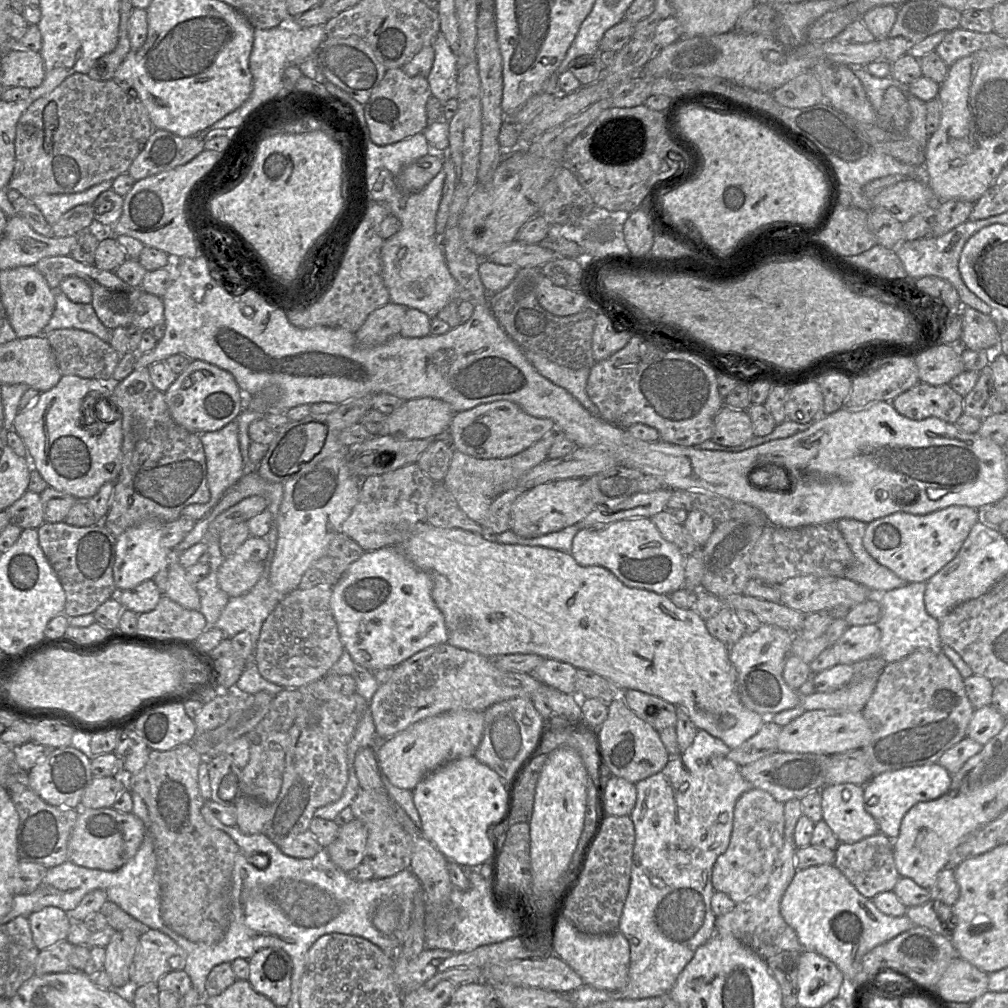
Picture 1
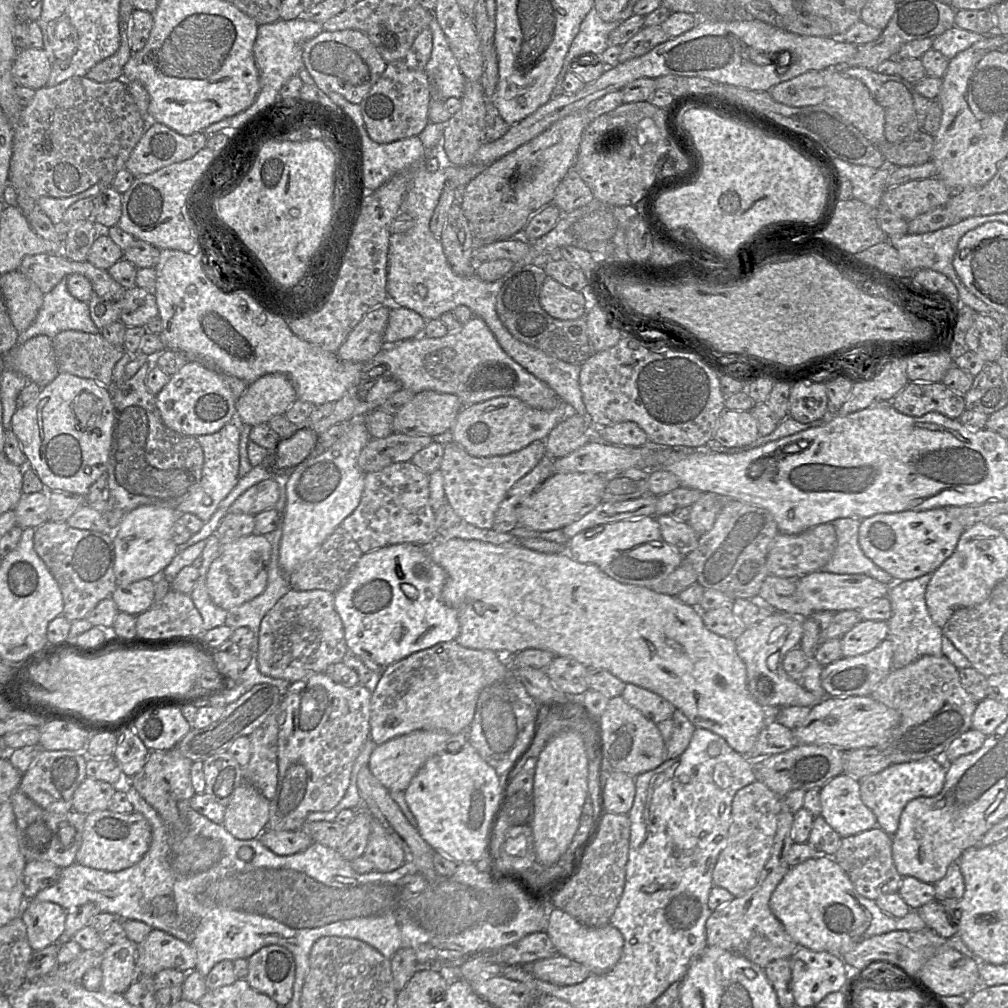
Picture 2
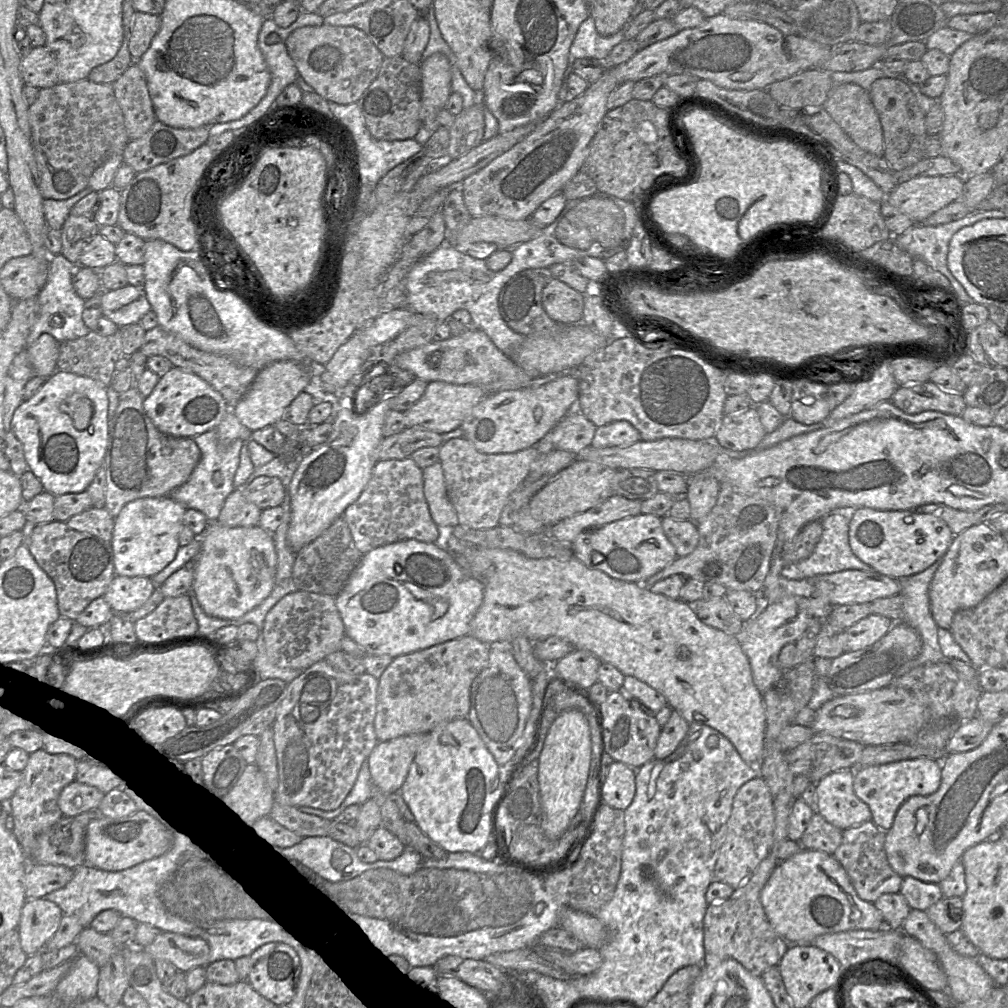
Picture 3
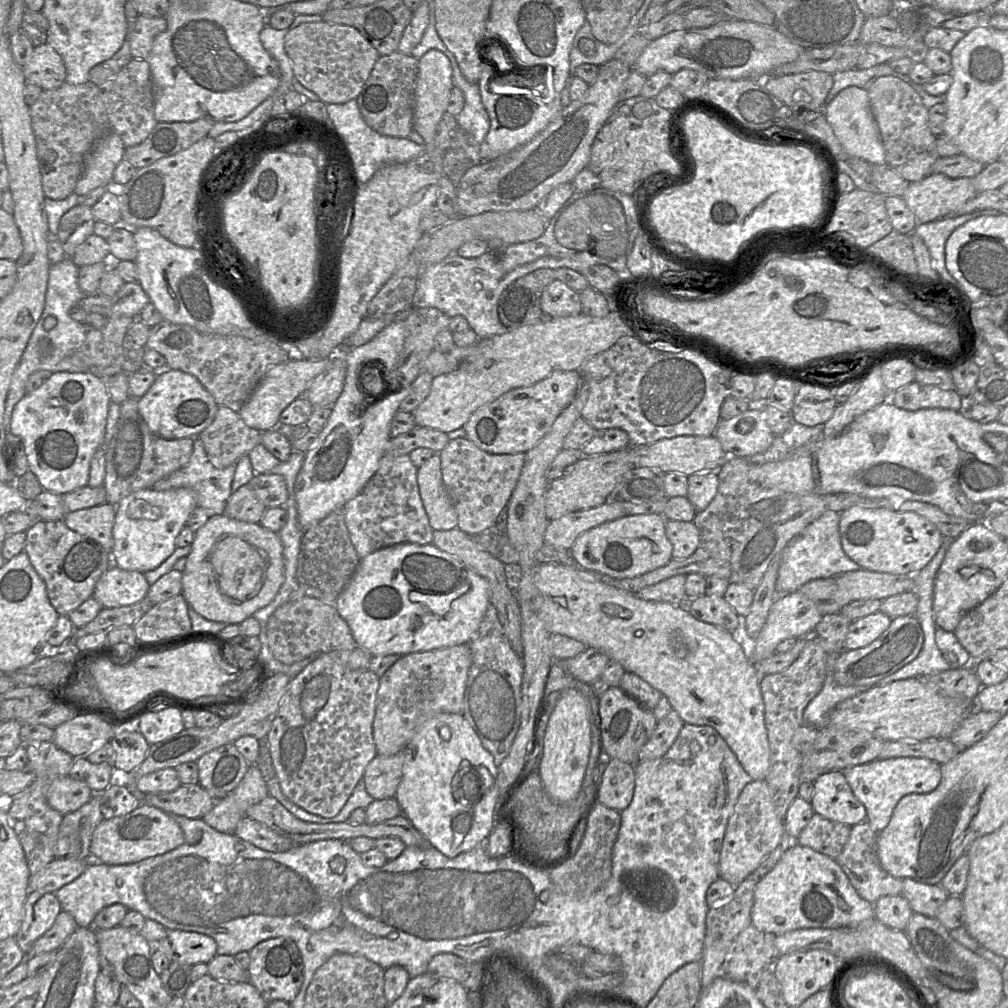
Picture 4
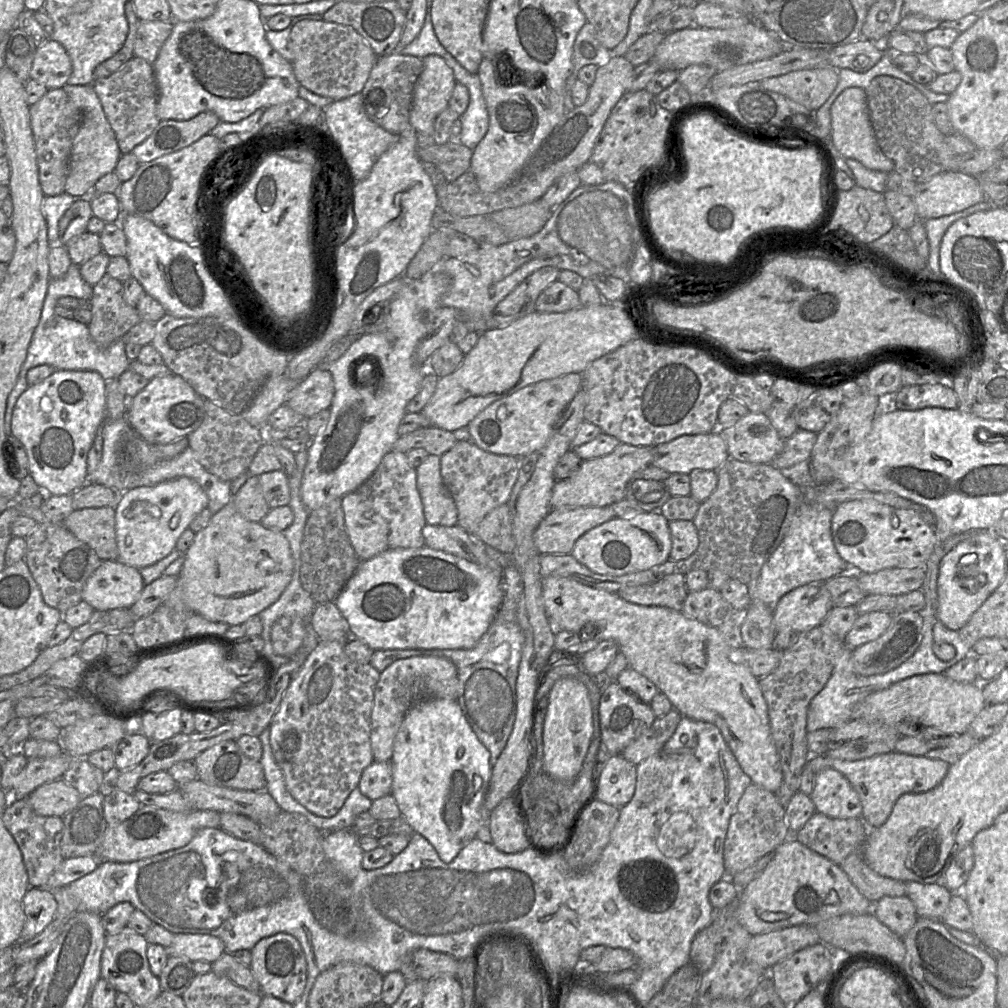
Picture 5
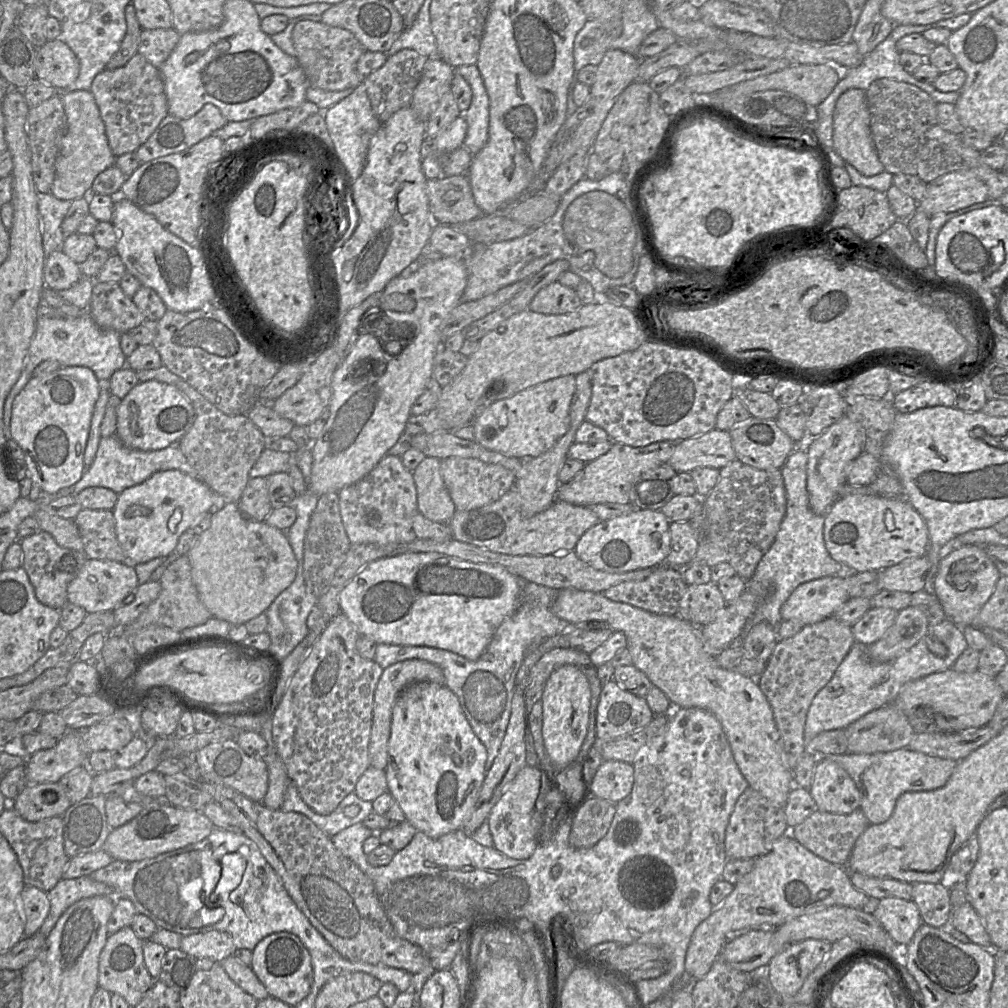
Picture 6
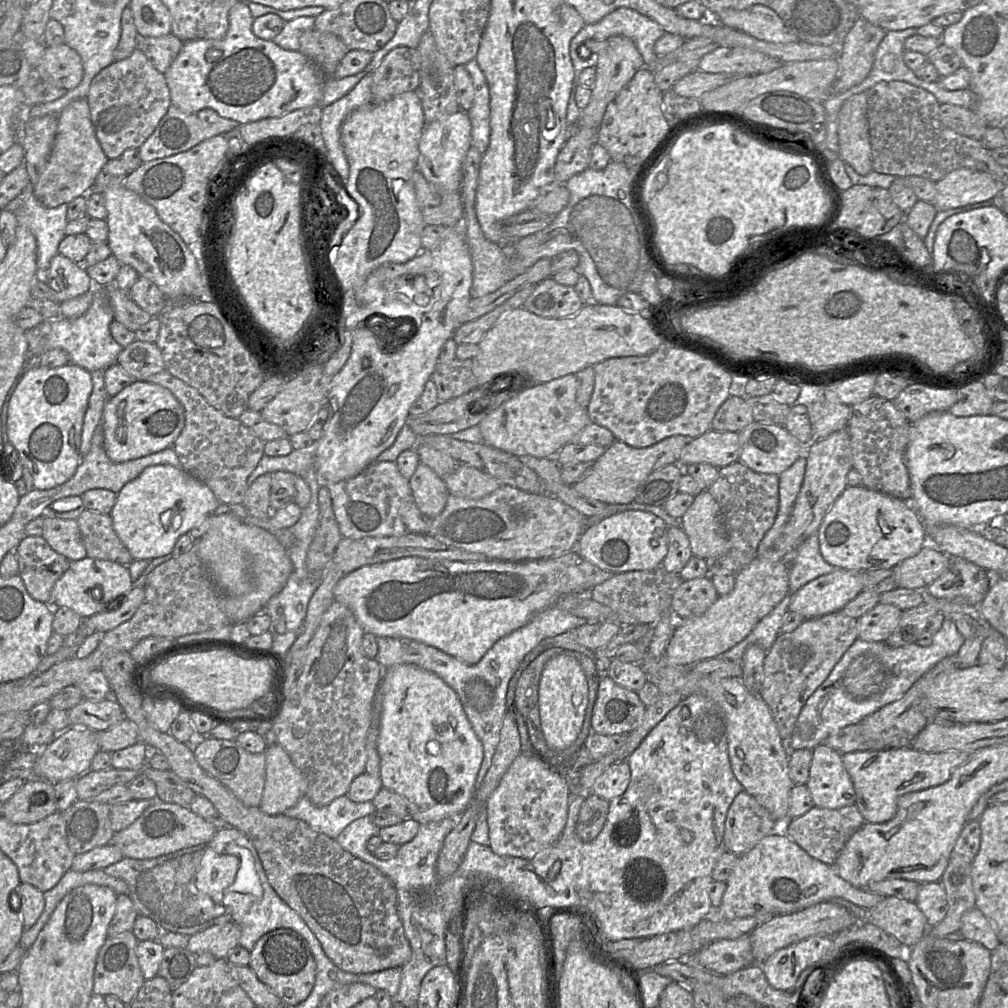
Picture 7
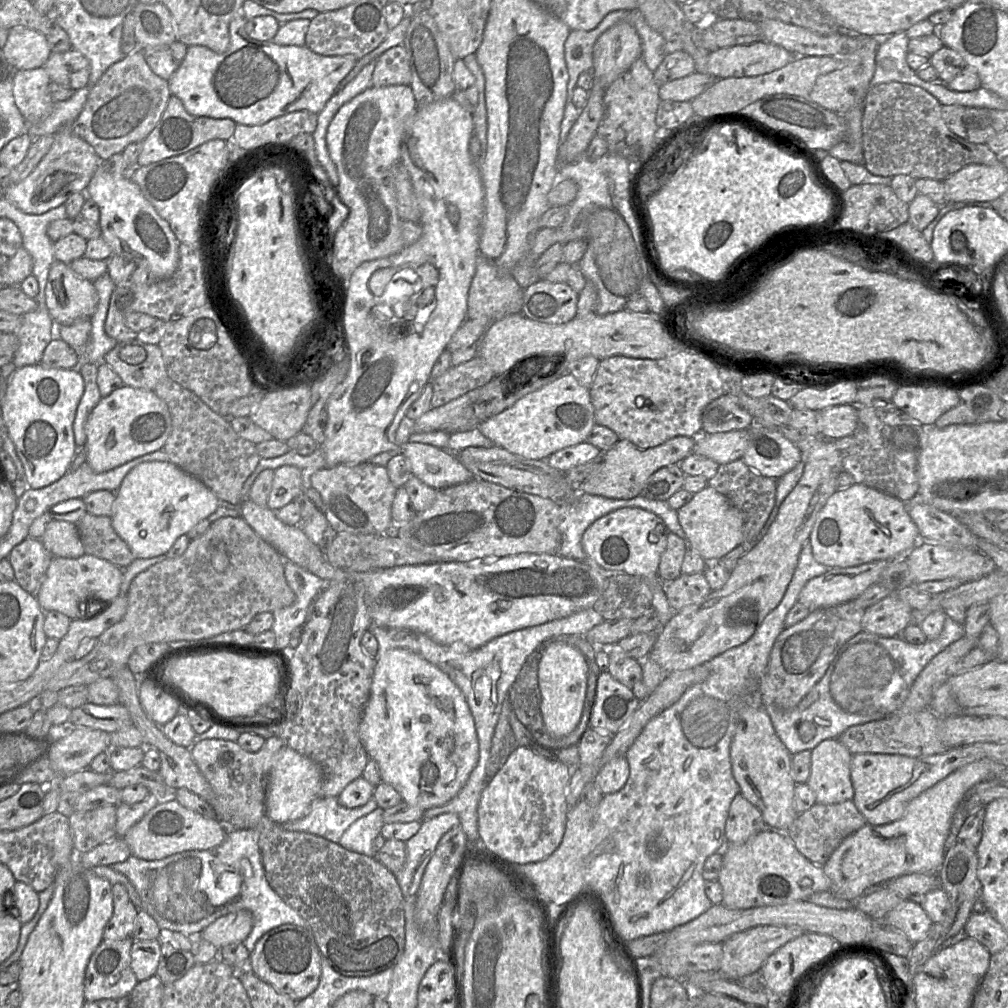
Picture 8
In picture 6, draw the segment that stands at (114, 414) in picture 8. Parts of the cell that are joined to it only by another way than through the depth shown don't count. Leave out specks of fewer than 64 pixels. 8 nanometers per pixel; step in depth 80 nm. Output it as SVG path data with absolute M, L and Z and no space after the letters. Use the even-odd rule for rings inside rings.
M149 380L139 382L117 407L115 435L129 448L153 451L176 445L195 420L189 400L173 385Z

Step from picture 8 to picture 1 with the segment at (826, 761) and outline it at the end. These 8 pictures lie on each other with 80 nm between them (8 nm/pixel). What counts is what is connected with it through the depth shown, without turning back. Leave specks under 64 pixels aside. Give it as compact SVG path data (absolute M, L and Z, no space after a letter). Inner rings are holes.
M852 783L828 785L820 790L822 819L839 843L852 844L879 831L863 806L863 787Z

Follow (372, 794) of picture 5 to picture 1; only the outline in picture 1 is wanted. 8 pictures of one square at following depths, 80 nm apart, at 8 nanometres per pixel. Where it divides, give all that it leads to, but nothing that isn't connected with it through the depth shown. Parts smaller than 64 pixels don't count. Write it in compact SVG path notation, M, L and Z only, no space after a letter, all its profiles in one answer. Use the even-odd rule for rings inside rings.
M456 710L418 721L406 730L379 741L379 769L398 788L413 790L429 773L447 762L474 756L483 736L484 711Z

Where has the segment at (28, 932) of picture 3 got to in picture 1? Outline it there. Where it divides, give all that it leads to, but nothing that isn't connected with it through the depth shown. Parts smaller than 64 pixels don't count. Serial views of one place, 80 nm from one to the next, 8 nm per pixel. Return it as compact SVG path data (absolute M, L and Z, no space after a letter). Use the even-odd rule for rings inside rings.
M48 906L33 912L27 919L33 942L39 951L67 940L70 916L64 910Z

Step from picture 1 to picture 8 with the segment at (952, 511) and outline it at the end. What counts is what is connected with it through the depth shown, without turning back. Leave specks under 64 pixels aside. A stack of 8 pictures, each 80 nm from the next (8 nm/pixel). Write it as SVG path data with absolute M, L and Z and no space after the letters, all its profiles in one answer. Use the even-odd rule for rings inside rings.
M857 483L845 489L838 489L834 494L832 494L828 498L827 502L825 503L825 505L817 515L817 518L815 520L813 529L811 531L811 534L808 540L808 542L812 546L812 553L815 560L820 564L825 565L829 568L854 567L854 566L870 563L877 560L894 560L897 557L905 557L905 555L907 555L907 553L910 550L912 550L919 541L920 541L920 537L919 537L917 526L911 519L908 513L908 505L905 502L878 489L871 488L863 484L857 484Z

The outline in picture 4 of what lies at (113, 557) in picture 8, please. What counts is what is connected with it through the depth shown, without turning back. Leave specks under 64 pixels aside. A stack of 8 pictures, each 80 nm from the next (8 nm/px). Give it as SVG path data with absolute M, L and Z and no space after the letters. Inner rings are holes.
M104 503L67 513L63 521L69 529L94 540L111 553L115 515L116 506Z

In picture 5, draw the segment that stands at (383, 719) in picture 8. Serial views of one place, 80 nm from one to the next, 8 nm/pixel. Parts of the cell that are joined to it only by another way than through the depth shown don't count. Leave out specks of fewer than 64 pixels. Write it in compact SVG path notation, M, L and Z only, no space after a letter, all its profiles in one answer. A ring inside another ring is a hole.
M428 699L413 705L406 713L403 722L395 736L393 753L390 763L392 765L392 788L391 793L400 809L401 815L413 828L414 832L419 833L435 848L440 859L449 863L455 859L460 850L467 843L476 838L476 834L481 827L489 824L490 812L485 808L484 799L491 778L492 768L489 764L490 752L479 741L476 734L466 720L462 709L455 699Z

